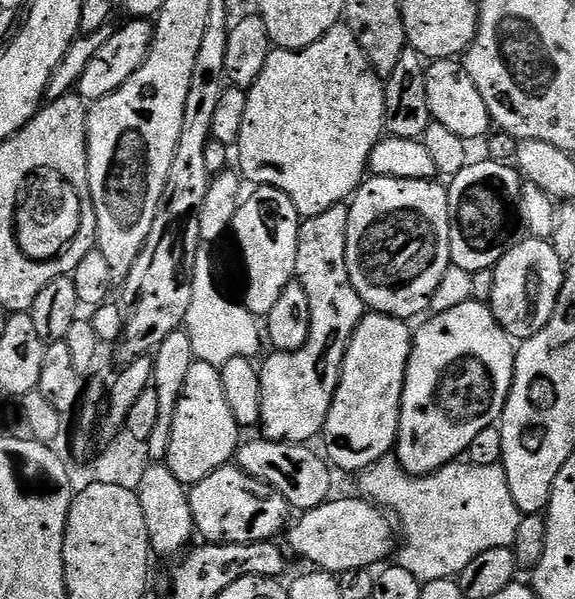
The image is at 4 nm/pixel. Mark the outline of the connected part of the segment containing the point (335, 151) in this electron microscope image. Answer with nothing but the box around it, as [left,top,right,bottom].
[236,25,384,219]

